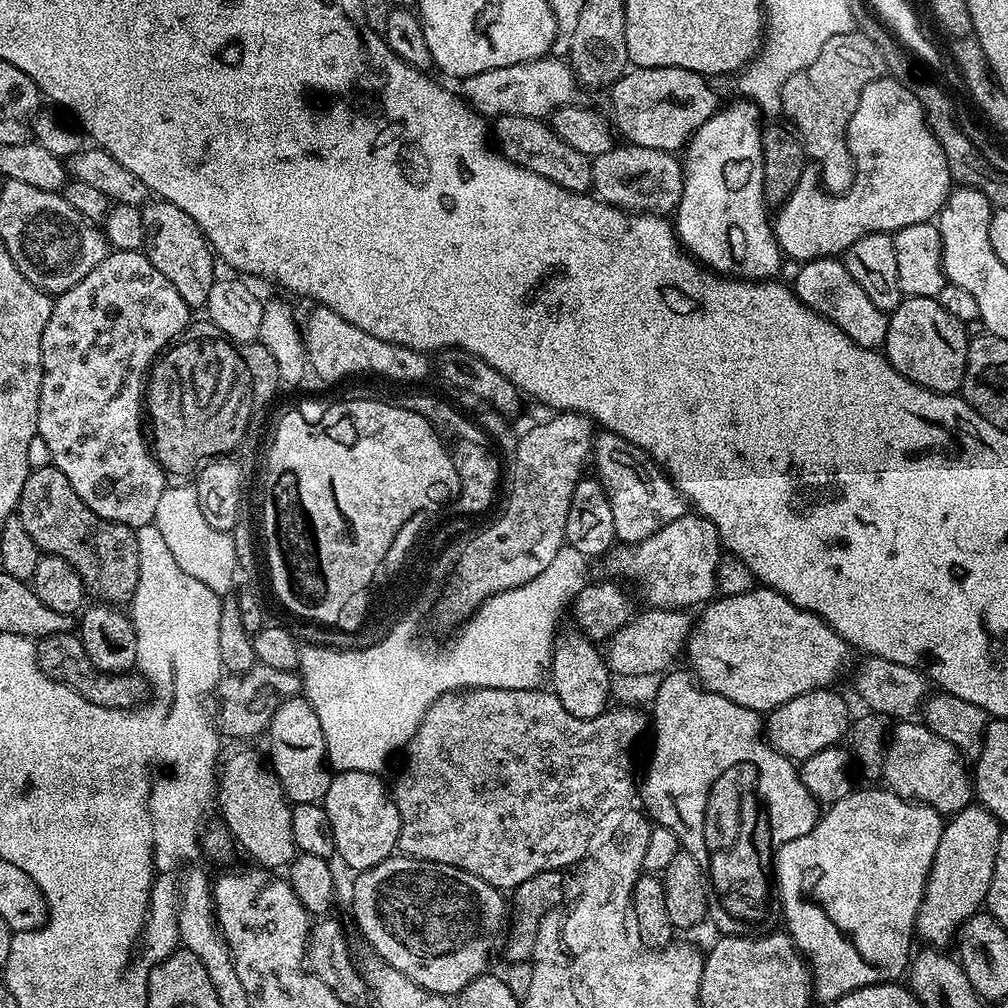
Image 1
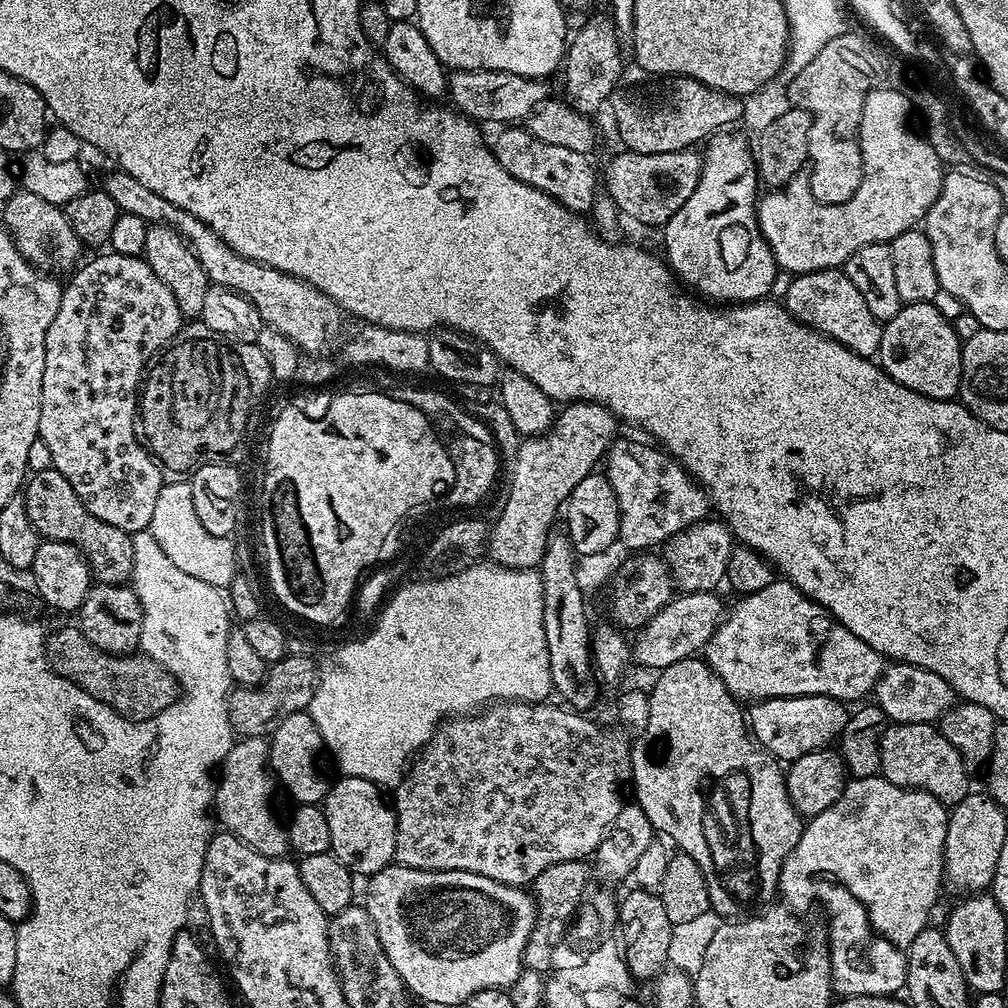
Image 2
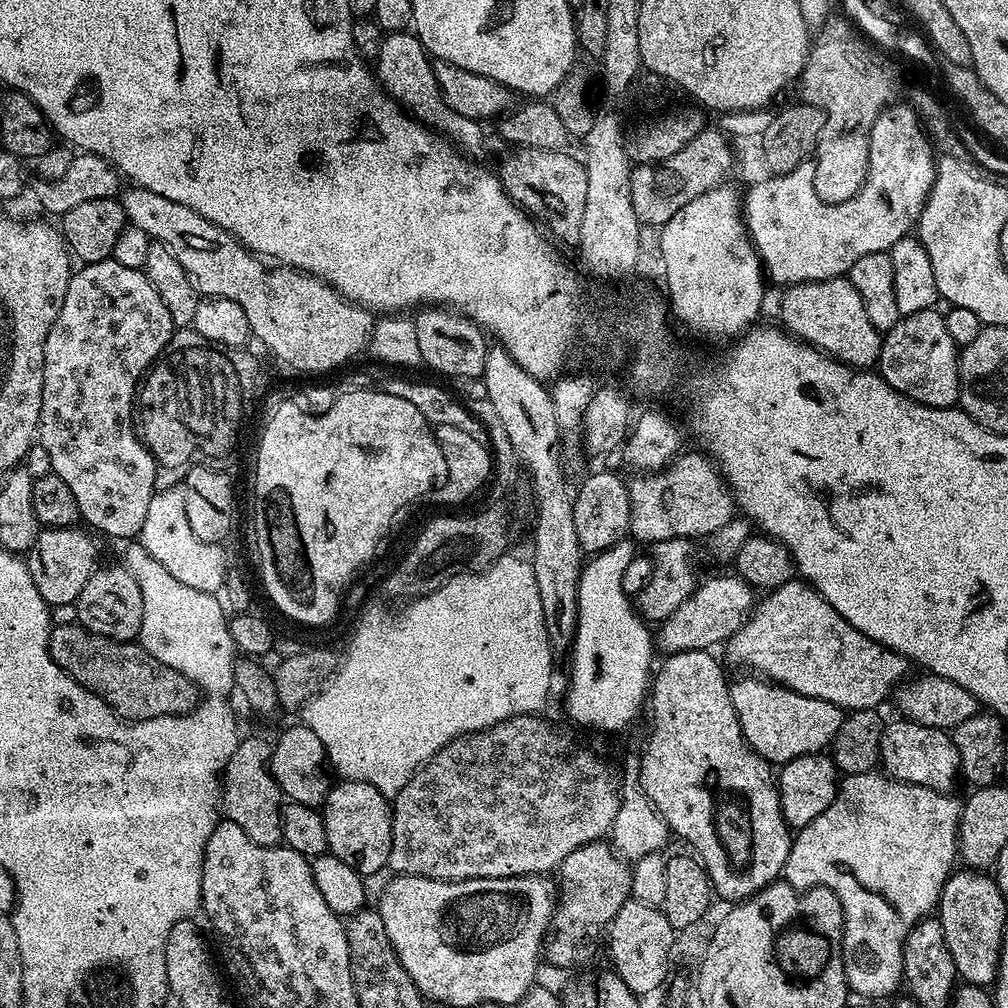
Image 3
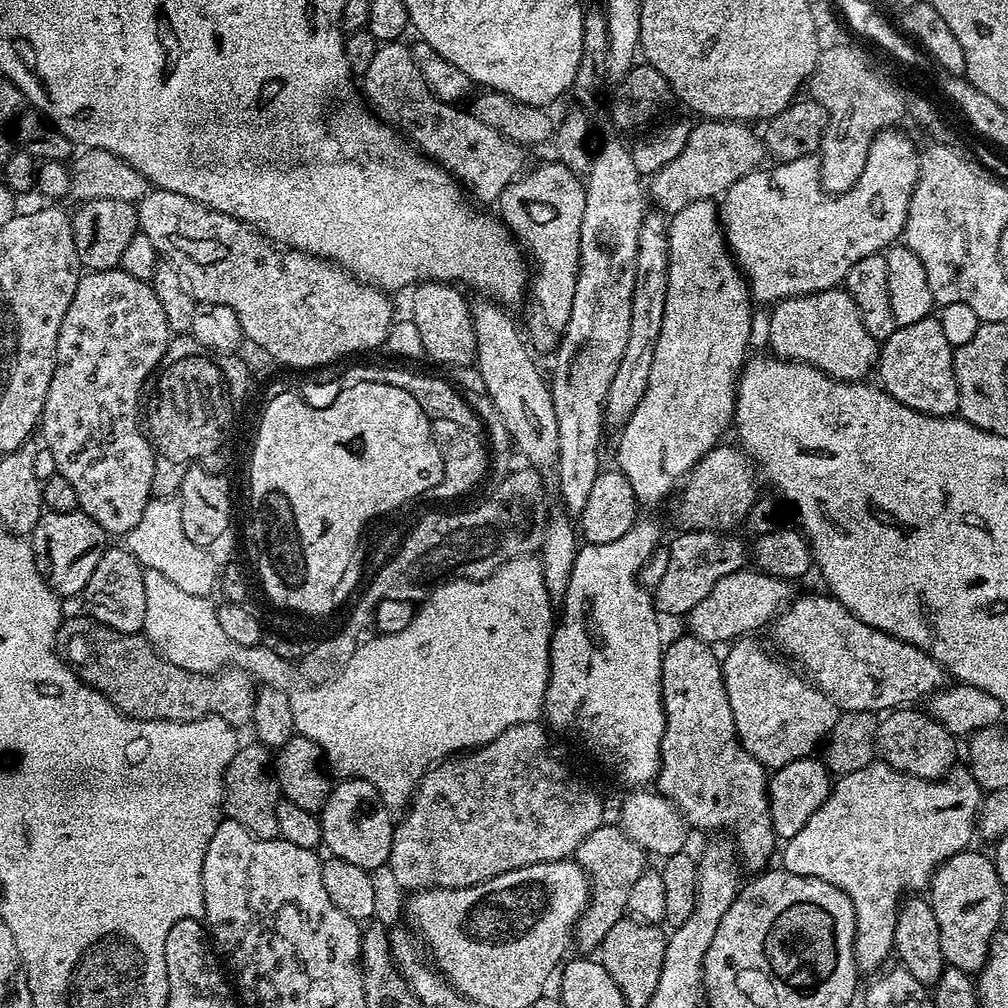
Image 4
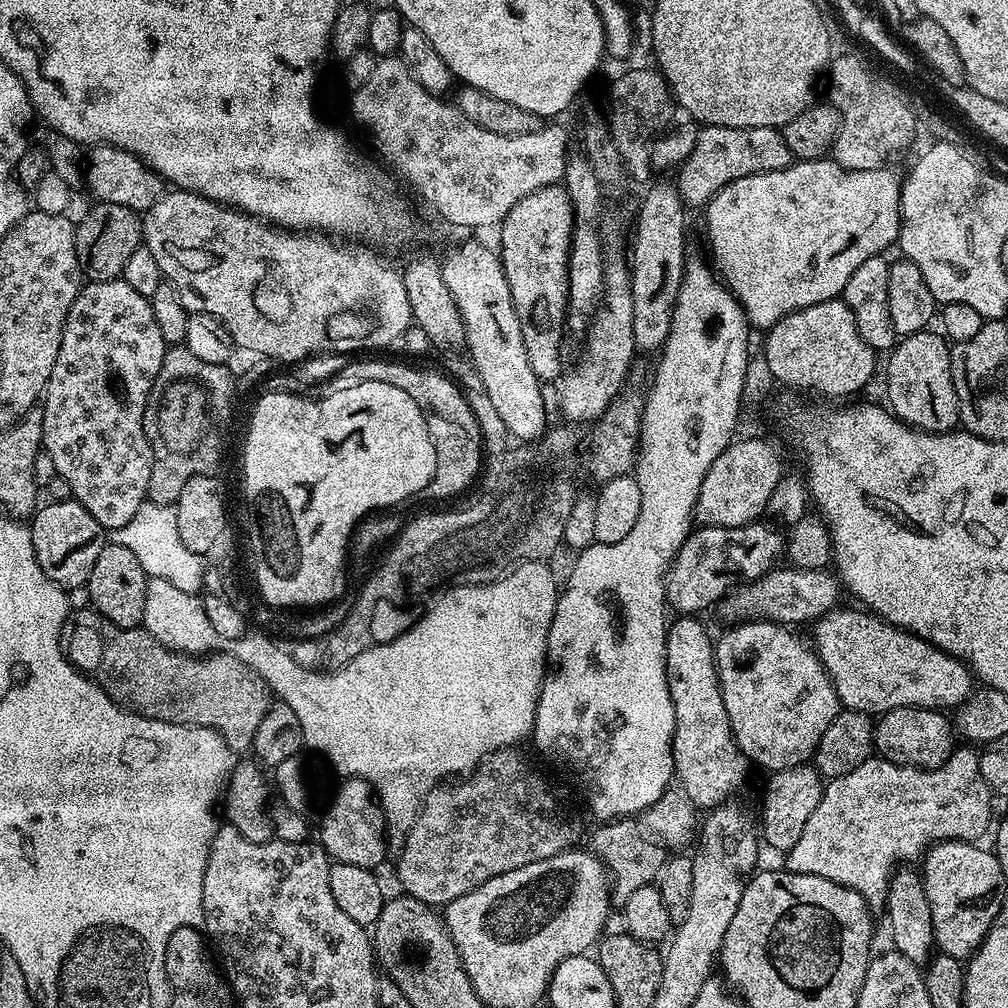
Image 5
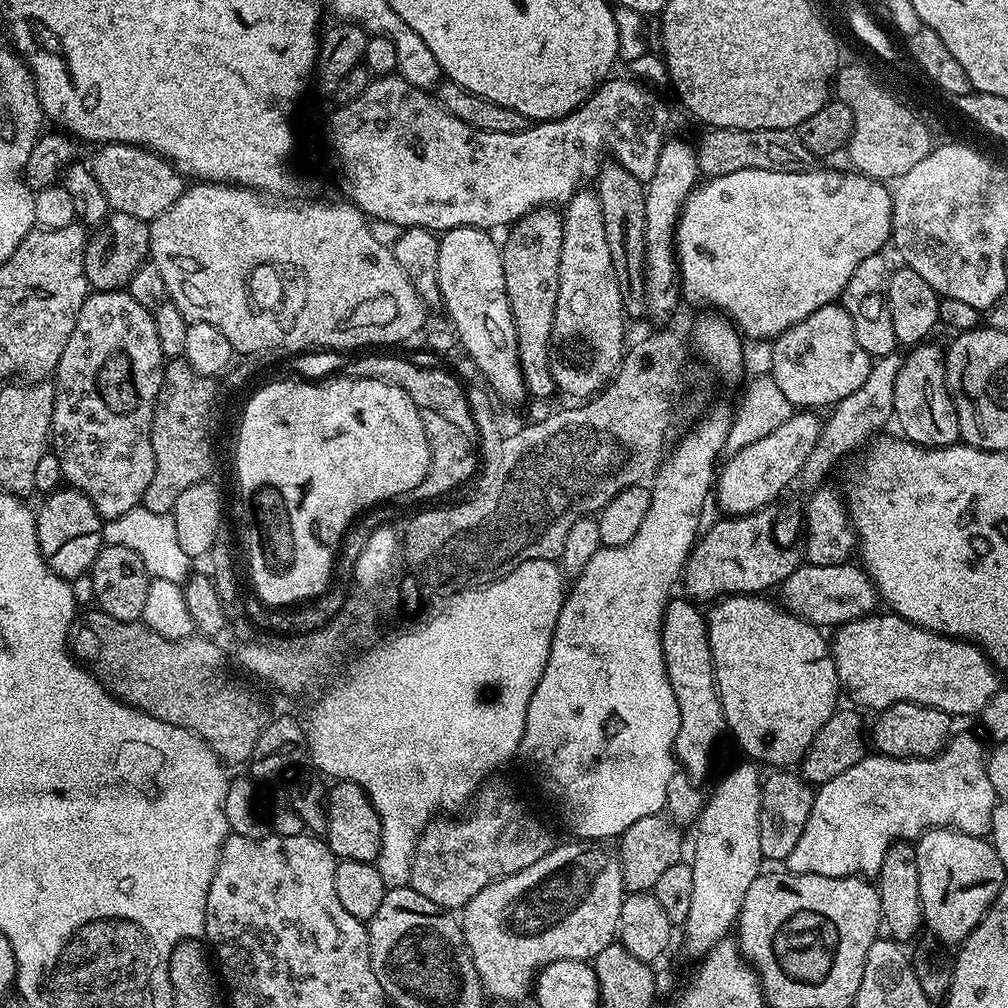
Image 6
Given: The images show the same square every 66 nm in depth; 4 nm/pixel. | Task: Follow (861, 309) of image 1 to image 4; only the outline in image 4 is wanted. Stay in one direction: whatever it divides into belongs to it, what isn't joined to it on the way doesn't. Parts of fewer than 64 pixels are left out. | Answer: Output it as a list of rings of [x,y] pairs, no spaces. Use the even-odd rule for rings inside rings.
[[[843,287],[777,300],[769,312],[768,344],[775,355],[814,366],[836,380],[860,382],[871,377],[871,372],[873,375],[880,359],[880,344],[862,326],[862,314]]]

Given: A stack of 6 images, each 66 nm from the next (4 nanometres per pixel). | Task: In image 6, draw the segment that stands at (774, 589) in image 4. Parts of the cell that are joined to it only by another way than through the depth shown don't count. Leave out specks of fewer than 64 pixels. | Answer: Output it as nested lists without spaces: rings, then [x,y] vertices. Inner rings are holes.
[[[804,562],[778,586],[779,599],[787,611],[801,616],[807,624],[815,624],[821,630],[831,629],[877,611],[878,593],[875,584],[855,563],[838,566],[814,566]]]

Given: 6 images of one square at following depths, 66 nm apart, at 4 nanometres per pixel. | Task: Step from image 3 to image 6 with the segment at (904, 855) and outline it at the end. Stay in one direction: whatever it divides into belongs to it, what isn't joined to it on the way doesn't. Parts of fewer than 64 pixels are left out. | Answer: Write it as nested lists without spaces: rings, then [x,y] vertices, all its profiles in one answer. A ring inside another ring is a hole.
[[[964,732],[953,735],[949,739],[945,749],[939,756],[923,756],[922,758],[898,758],[897,756],[886,756],[883,754],[868,754],[858,766],[850,766],[843,774],[838,774],[838,778],[830,778],[830,782],[819,785],[815,789],[812,798],[812,809],[810,818],[806,818],[806,830],[802,830],[802,838],[798,838],[798,846],[790,850],[786,861],[787,871],[790,872],[813,872],[819,876],[858,876],[875,877],[882,866],[882,858],[886,858],[886,850],[896,840],[915,841],[922,833],[930,828],[957,828],[959,832],[965,832],[971,836],[987,837],[992,831],[992,815],[996,809],[998,797],[994,786],[990,786],[990,774],[988,773],[988,762],[986,759],[986,747],[976,736]]]

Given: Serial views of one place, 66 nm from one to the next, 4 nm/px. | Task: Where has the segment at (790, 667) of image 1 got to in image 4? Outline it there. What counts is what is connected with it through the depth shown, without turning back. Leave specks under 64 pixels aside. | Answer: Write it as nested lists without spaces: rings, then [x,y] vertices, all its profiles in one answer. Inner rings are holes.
[[[831,594],[824,596],[800,596],[793,599],[787,612],[780,613],[770,625],[772,640],[781,648],[785,657],[792,656],[791,663],[811,683],[823,690],[841,712],[874,712],[887,713],[901,706],[912,706],[919,696],[928,698],[946,684],[946,673],[928,652],[923,652],[905,640],[888,636],[874,626],[866,626],[842,602],[838,602]]]

